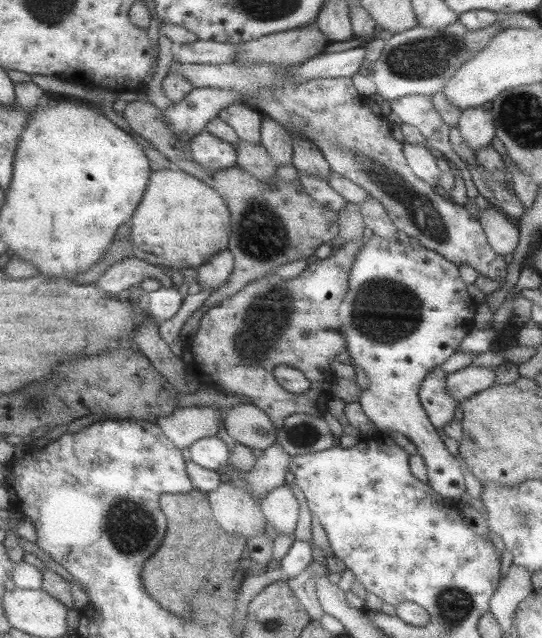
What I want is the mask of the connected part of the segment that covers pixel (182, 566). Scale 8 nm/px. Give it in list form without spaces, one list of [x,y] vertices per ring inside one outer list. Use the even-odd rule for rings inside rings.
[[[194,489],[187,494],[166,494],[160,500],[163,512],[168,518],[167,536],[159,552],[155,552],[143,568],[143,585],[147,593],[159,603],[159,606],[173,612],[179,619],[189,621],[193,608],[191,598],[183,586],[207,586],[207,578],[219,576],[217,584],[221,594],[217,596],[235,601],[241,593],[246,578],[239,560],[247,556],[248,538],[230,533],[218,523],[210,503],[208,492]],[[183,572],[185,580],[183,580]]]

